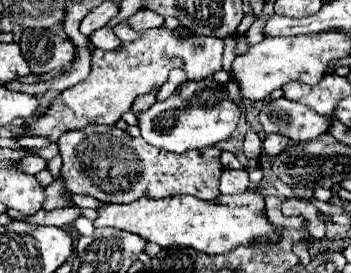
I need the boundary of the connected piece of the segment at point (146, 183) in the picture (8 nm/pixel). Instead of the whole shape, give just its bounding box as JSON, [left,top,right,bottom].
[57,124,223,204]

